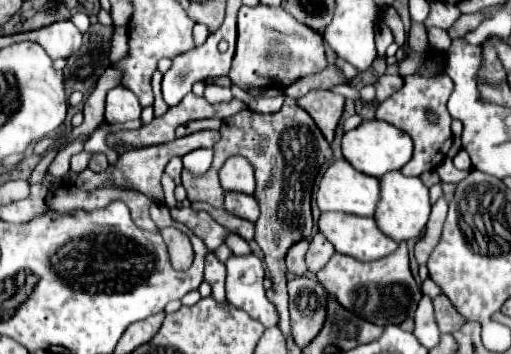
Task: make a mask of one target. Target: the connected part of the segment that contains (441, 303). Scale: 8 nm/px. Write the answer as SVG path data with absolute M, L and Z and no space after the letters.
M438 295L432 303L434 303L434 317L436 317L436 323L438 323L438 329L442 333L458 331L458 327L464 323L464 319L460 319L460 315L452 307L450 299L446 295Z

